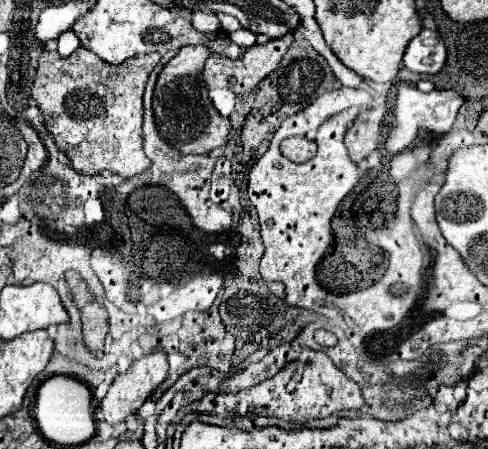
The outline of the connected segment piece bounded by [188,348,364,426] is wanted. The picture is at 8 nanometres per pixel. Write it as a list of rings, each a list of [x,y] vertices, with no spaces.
[[[304,348],[300,358],[288,364],[288,368],[280,370],[272,380],[264,380],[262,384],[256,384],[256,388],[240,390],[230,396],[210,392],[200,402],[190,404],[188,412],[212,414],[224,420],[238,416],[274,416],[304,426],[308,420],[326,418],[340,410],[360,410],[362,406],[364,398],[358,384],[346,378],[324,352]]]

